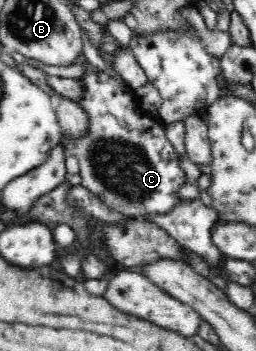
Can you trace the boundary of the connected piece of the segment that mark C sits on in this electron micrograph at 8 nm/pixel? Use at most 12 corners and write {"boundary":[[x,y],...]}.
{"boundary":[[84,52],[60,143],[81,184],[128,218],[185,201],[180,155],[155,113]]}

